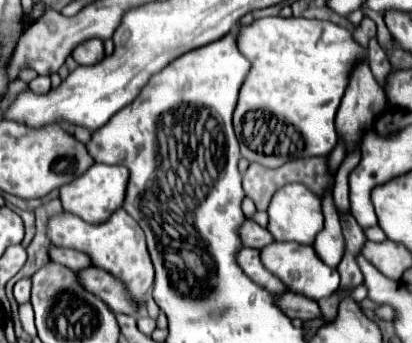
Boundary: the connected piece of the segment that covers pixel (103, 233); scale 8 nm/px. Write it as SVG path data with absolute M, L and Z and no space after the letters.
M124 209L114 211L112 217L100 225L90 225L80 217L62 211L58 217L50 219L48 237L58 247L84 251L92 259L92 265L106 269L110 275L116 275L116 279L128 285L128 293L132 295L132 299L140 299L140 307L144 307L146 295L154 285L154 267L146 249L144 231Z

